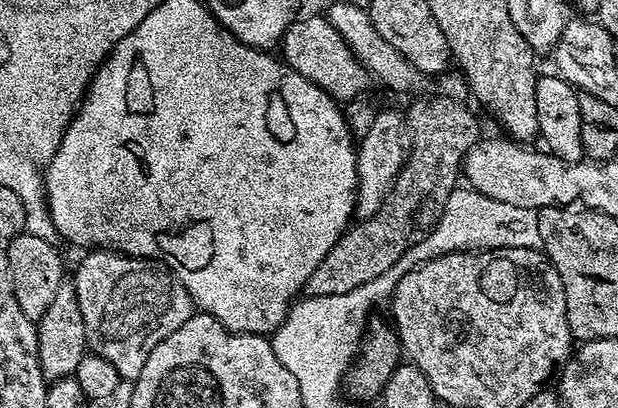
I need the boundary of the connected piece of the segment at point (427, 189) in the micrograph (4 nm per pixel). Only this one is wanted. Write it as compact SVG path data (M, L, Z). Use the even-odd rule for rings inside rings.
M447 72L437 75L438 94L431 98L422 98L410 106L410 111L405 111L404 122L408 127L408 153L406 161L400 168L384 204L376 212L376 216L368 216L361 219L357 224L351 225L341 240L335 244L316 264L316 272L308 276L304 287L305 293L312 297L318 296L339 296L349 292L370 280L375 280L382 272L396 264L408 248L420 244L428 232L432 232L438 218L444 212L444 204L448 196L459 185L460 167L463 165L468 148L472 148L483 137L484 131L478 127L478 120L473 112L461 102L462 97L467 97L468 87L465 78L458 72Z

